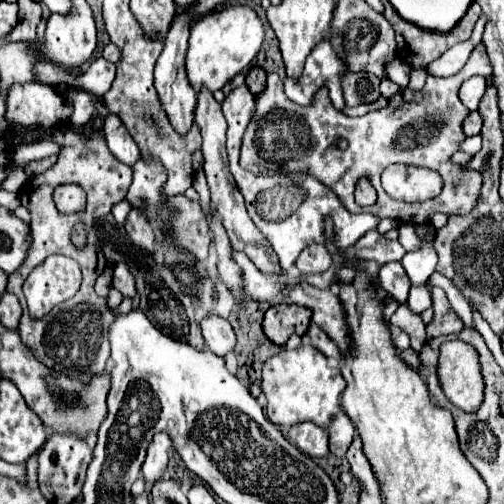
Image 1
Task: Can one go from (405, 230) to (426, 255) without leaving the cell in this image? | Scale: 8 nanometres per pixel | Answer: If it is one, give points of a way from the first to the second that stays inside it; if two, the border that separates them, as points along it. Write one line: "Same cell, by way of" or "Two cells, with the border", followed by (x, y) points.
Two cells, with the border (406, 253), (411, 253), (411, 251), (419, 249), (419, 245), (421, 245), (421, 239)

